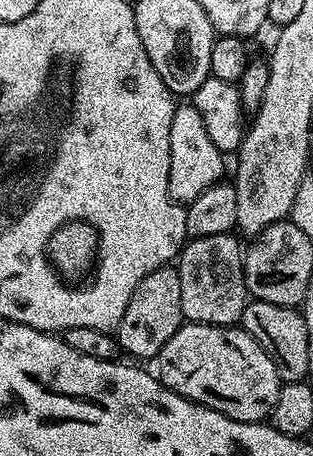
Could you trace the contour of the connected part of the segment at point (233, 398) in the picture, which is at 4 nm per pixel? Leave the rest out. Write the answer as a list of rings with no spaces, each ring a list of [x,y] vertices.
[[[182,324],[176,335],[172,335],[172,339],[162,345],[156,364],[156,376],[167,389],[198,405],[220,411],[233,421],[265,422],[276,407],[276,399],[284,384],[278,377],[272,359],[268,359],[268,351],[264,351],[264,347],[260,347],[260,343],[256,343],[256,339],[252,339],[245,329],[232,325]]]

